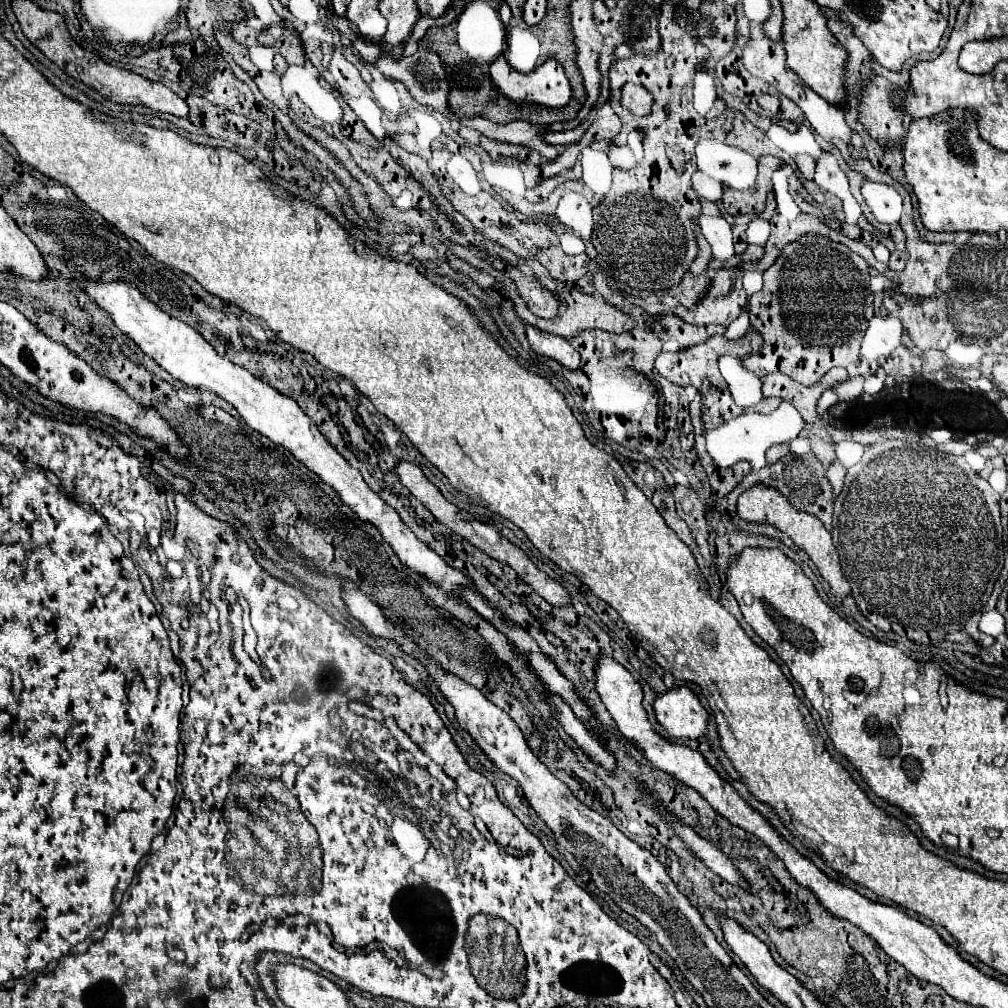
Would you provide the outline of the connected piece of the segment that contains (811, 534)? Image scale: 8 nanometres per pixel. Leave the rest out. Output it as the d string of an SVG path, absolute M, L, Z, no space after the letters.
M755 484L755 488L745 490L739 496L737 514L743 520L749 520L749 522L767 522L767 524L773 524L779 530L783 530L785 534L789 534L789 538L801 550L805 550L809 554L809 558L817 564L819 574L829 582L829 586L833 588L833 594L839 596L839 598L843 598L843 596L849 594L849 582L841 574L841 564L839 564L837 550L835 550L833 542L831 542L831 534L825 530L825 526L821 524L821 520L817 520L817 516L805 514L805 512L797 512L797 508L793 508L789 504L789 500L785 500L785 496L781 496L781 492L777 492L775 488L759 486L759 484Z

